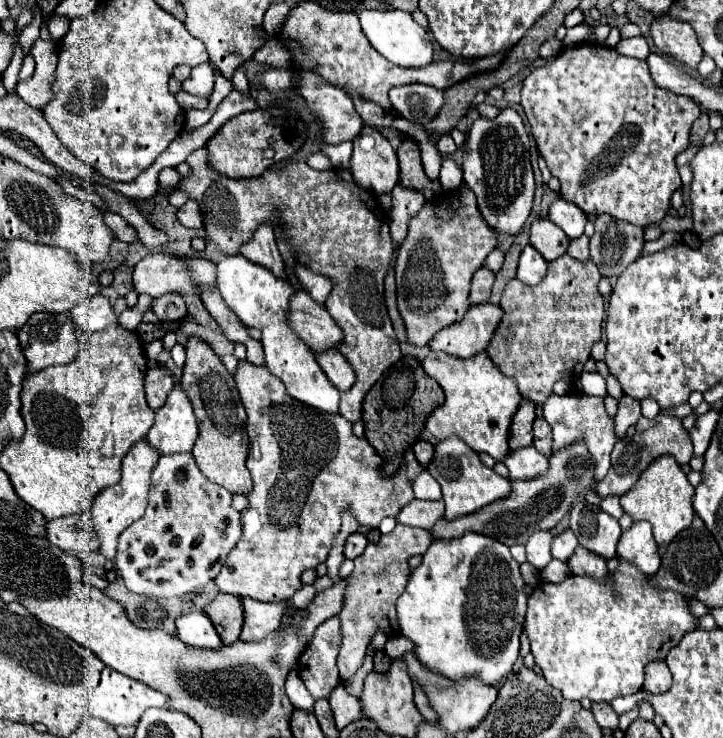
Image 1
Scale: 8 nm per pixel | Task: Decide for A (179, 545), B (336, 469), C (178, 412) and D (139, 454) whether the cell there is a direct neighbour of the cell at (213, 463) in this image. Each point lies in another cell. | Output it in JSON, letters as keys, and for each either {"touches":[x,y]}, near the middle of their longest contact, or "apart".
{"A":{"touches":[207,478]},"B":{"touches":[246,432]},"C":{"touches":[193,413]},"D":"apart"}

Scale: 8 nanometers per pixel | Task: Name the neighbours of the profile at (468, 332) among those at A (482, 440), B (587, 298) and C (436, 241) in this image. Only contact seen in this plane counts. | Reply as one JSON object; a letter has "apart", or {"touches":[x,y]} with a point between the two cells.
{"A":{"touches":[456,355]},"B":{"touches":[495,326]},"C":{"touches":[448,325]}}

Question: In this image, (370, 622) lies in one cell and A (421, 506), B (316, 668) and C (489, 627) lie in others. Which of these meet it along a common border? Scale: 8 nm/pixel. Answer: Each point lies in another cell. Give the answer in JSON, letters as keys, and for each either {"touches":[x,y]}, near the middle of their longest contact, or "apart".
{"A":{"touches":[413,526]},"B":{"touches":[339,647]},"C":{"touches":[395,602]}}

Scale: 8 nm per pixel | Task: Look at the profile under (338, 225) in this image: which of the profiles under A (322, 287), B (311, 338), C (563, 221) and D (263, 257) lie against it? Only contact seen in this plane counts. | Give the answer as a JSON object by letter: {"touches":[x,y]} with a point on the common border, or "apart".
{"A":{"touches":[321,275]},"B":{"touches":[335,323]},"C":"apart","D":{"touches":[253,236]}}

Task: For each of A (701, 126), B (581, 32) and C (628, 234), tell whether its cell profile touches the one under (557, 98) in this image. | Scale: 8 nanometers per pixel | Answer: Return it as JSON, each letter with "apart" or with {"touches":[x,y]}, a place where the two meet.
{"A":{"touches":[691,126]},"B":{"touches":[573,45]},"C":{"touches":[619,219]}}

